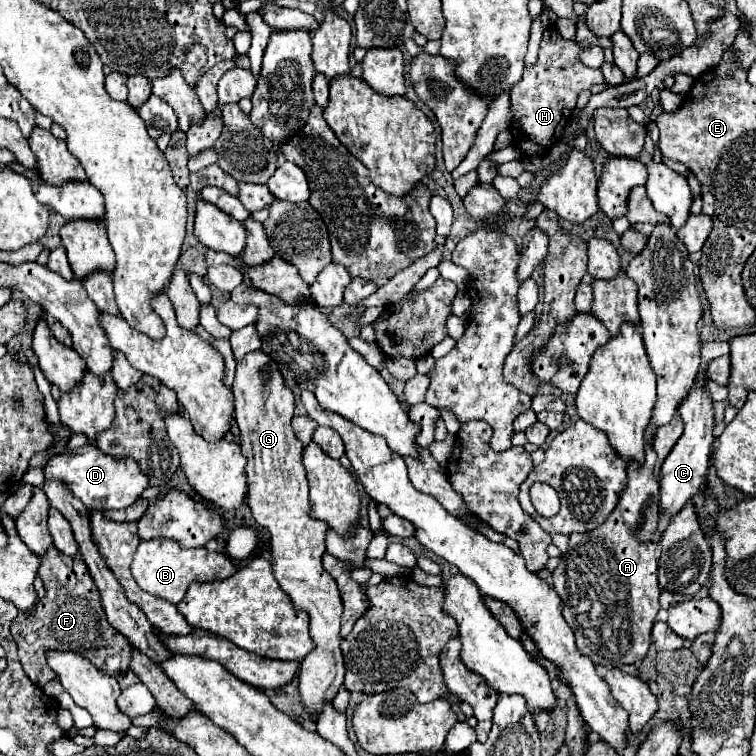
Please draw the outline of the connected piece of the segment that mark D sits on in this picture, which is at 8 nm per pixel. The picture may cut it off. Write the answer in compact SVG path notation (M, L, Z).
M85 444L73 452L51 456L43 466L45 480L61 480L87 510L121 510L137 502L139 494L149 486L147 476L139 472L139 464L131 458L113 458L99 452L97 446Z

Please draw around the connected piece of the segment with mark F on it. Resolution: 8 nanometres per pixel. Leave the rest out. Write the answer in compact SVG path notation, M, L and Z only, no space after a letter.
M51 546L41 558L39 576L45 586L45 596L37 602L35 612L29 618L21 614L11 626L11 634L17 642L19 660L27 678L35 686L45 686L47 682L55 680L57 674L49 668L45 654L49 650L69 650L85 656L101 672L115 676L121 688L137 684L139 678L129 666L131 644L127 644L127 640L123 640L123 636L119 636L119 632L115 632L115 628L111 628L111 624L107 622L99 590L87 566L79 558L63 556Z

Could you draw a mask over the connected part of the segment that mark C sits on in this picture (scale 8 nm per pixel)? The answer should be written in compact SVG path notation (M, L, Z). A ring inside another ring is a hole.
M693 384L691 392L687 394L687 398L683 400L683 404L679 406L679 414L683 418L685 424L685 432L681 434L681 438L677 440L675 448L669 452L669 456L665 458L661 472L659 472L659 512L665 516L675 516L685 502L689 502L691 498L695 498L705 484L707 478L707 468L709 468L709 456L711 456L711 444L715 440L713 436L713 406L711 406L711 398L707 394L707 390L703 390L703 384Z

